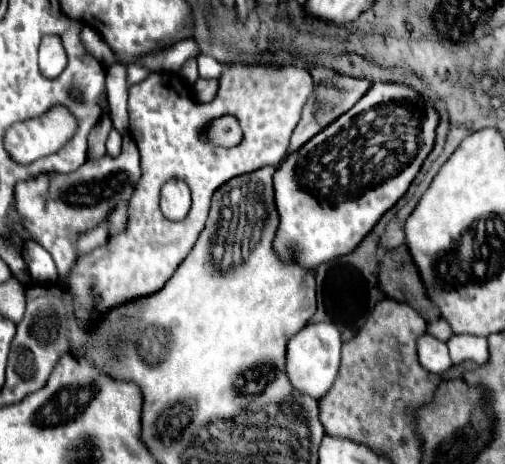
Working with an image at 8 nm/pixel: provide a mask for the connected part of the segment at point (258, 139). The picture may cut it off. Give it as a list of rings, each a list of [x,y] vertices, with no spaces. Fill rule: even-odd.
[[[231,65],[225,67],[219,79],[219,93],[213,101],[201,103],[195,101],[187,91],[183,89],[183,79],[177,73],[149,73],[147,79],[131,87],[131,97],[129,97],[129,129],[133,133],[133,139],[139,147],[141,153],[141,169],[143,177],[137,183],[137,189],[129,201],[129,223],[127,231],[111,237],[103,247],[95,249],[93,253],[79,257],[75,267],[67,277],[61,277],[59,283],[65,285],[67,289],[73,291],[75,295],[75,305],[79,317],[93,317],[93,311],[97,309],[101,315],[105,309],[111,309],[113,305],[119,305],[123,301],[131,301],[143,295],[151,295],[159,291],[167,279],[173,275],[177,265],[187,257],[191,247],[195,245],[201,229],[205,227],[207,211],[209,211],[209,201],[217,185],[223,185],[235,175],[243,175],[247,171],[255,171],[265,165],[277,165],[289,147],[289,139],[293,129],[297,127],[297,121],[301,119],[301,109],[305,101],[309,99],[309,93],[313,93],[313,79],[307,69],[299,67],[245,67],[245,65]],[[223,115],[233,115],[241,129],[243,129],[243,139],[235,147],[217,147],[207,139],[207,129],[209,123],[223,117]],[[169,179],[183,179],[191,189],[192,204],[187,217],[183,221],[169,221],[163,217],[161,207],[159,207],[159,191],[163,181]]]

